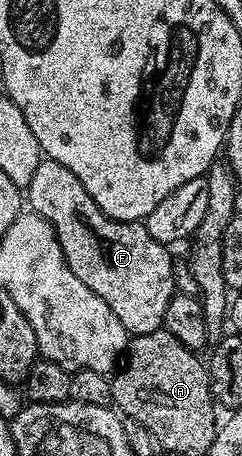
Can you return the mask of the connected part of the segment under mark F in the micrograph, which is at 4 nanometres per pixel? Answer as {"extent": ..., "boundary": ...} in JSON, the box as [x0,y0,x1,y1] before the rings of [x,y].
{"extent":[26,157,176,337],"boundary":[[[44,157],[41,158],[34,177],[30,180],[30,185],[26,188],[26,203],[28,203],[35,214],[40,215],[56,231],[58,245],[62,245],[62,253],[66,257],[66,265],[70,265],[70,273],[86,285],[86,289],[98,293],[106,305],[110,305],[114,317],[122,321],[122,325],[129,333],[135,337],[154,333],[161,330],[164,326],[166,317],[166,305],[170,305],[176,286],[172,280],[172,265],[174,256],[171,255],[169,248],[165,244],[154,241],[150,237],[147,226],[143,222],[123,223],[117,219],[106,217],[98,205],[94,205],[94,197],[82,189],[82,181],[66,169],[66,165],[58,165],[58,161]]]}

